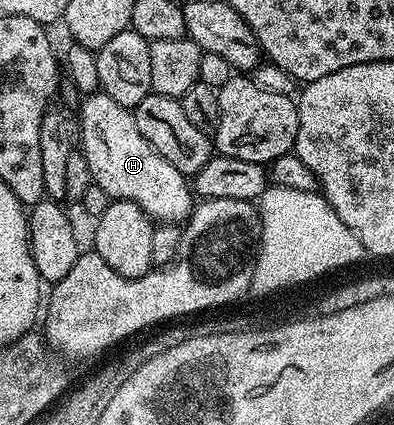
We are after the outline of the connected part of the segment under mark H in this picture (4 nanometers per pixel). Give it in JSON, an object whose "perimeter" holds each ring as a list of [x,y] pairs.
{"perimeter":[[[103,90],[85,95],[79,101],[79,108],[78,148],[86,158],[92,182],[100,186],[112,200],[134,202],[153,221],[183,225],[191,216],[194,207],[194,192],[190,187],[189,177],[184,176],[174,166],[170,166],[170,162],[166,162],[166,158],[162,158],[162,154],[158,154],[158,150],[154,150],[154,146],[150,146],[146,138],[142,138],[133,109],[124,108],[118,102],[114,102],[114,98],[110,98]]]}

